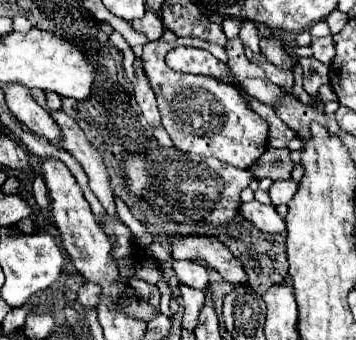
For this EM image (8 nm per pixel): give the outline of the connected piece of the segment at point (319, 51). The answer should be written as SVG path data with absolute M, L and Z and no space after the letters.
M325 36L325 38L315 38L311 42L311 48L313 48L313 56L323 62L323 64L331 64L333 56L335 56L335 42L331 36Z

